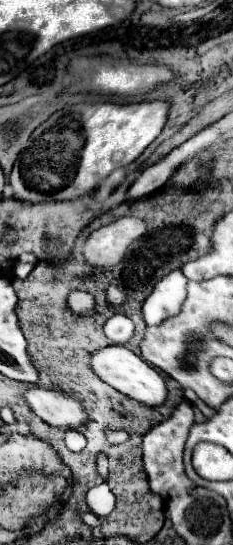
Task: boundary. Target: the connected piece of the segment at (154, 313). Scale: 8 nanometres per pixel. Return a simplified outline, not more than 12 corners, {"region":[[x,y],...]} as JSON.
{"region":[[181,269],[163,277],[143,303],[147,325],[175,317],[187,299]]}

